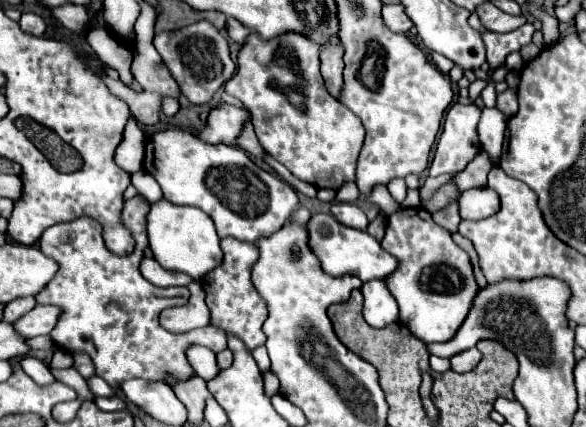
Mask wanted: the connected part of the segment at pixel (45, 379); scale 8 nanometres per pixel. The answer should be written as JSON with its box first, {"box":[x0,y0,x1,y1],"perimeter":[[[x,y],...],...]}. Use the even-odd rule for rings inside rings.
{"box":[21,356,55,384],"perimeter":[[[27,356],[27,358],[21,360],[21,364],[23,364],[23,370],[25,370],[37,384],[51,384],[51,382],[55,382],[51,370],[49,370],[45,364],[41,364],[37,358],[29,358],[29,356]]]}

